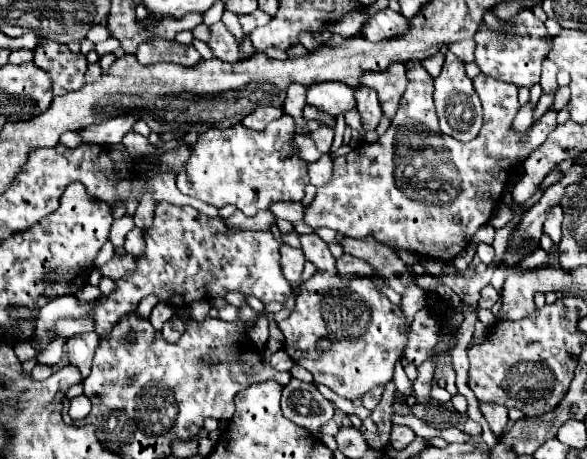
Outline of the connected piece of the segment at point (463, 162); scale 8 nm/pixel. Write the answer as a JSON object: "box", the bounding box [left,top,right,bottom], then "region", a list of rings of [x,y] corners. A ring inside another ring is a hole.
{"box":[305,61,557,261],"region":[[[409,61],[405,65],[409,85],[391,127],[379,137],[379,141],[359,143],[349,155],[333,161],[333,179],[327,187],[317,189],[317,197],[305,209],[305,223],[311,227],[329,227],[353,239],[373,237],[377,243],[385,243],[393,249],[397,247],[439,261],[451,261],[463,249],[463,243],[471,241],[475,231],[491,219],[493,209],[497,207],[497,201],[493,199],[503,197],[511,167],[517,167],[523,159],[527,159],[527,155],[535,151],[557,127],[557,109],[549,107],[547,113],[521,135],[513,131],[513,119],[519,111],[517,87],[481,73],[473,79],[473,85],[483,105],[483,127],[473,141],[461,143],[439,131],[433,105],[433,79],[429,73],[419,65],[419,61]],[[429,165],[437,165],[437,177]]]}

